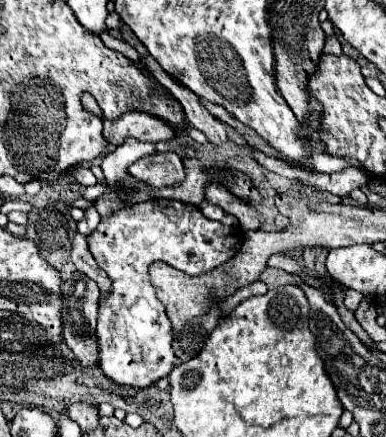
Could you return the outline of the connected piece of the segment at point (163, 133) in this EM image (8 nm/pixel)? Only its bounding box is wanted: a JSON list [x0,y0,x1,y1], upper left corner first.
[103,111,177,145]

